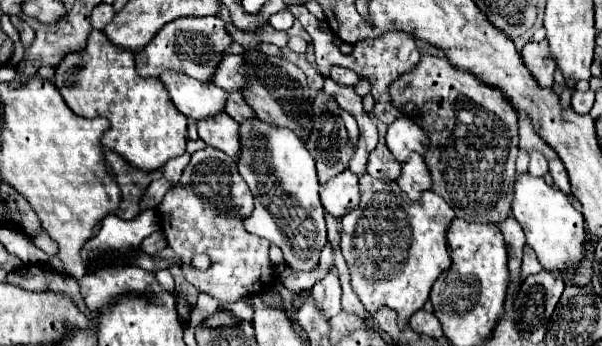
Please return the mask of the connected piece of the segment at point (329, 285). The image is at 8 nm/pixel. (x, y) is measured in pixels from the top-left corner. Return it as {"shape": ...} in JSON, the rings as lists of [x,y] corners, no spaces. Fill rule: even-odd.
{"shape":[[[331,267],[319,283],[315,283],[315,287],[311,289],[311,295],[315,297],[315,301],[319,303],[319,309],[323,309],[327,317],[333,317],[341,311],[341,301],[339,301],[341,283],[339,283],[339,275],[335,267]]]}

